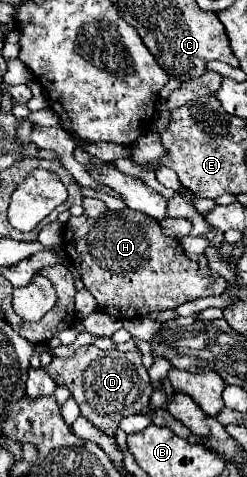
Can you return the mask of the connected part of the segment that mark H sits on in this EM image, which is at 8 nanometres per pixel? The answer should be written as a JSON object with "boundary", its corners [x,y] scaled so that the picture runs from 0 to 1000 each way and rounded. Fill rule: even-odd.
{"boundary":[[[534,440],[429,444],[405,457],[291,453],[259,478],[259,528],[397,629],[397,650],[478,671],[704,650],[769,629],[891,621],[915,608],[915,587],[842,562],[818,532],[745,528],[729,507],[672,495],[623,457]]]}

